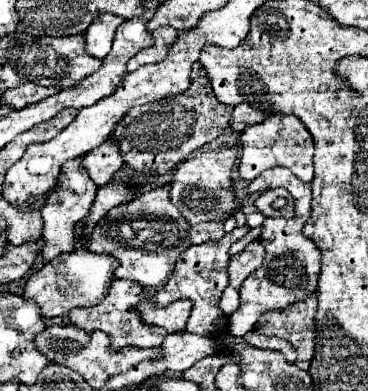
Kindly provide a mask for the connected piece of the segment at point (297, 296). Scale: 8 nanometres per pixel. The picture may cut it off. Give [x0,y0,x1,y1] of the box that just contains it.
[228,168,320,336]

